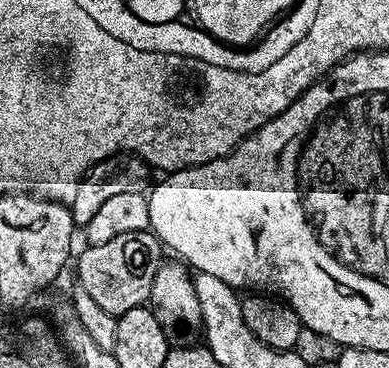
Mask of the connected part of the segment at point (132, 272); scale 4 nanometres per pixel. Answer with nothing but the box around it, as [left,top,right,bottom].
[77,232,165,318]

